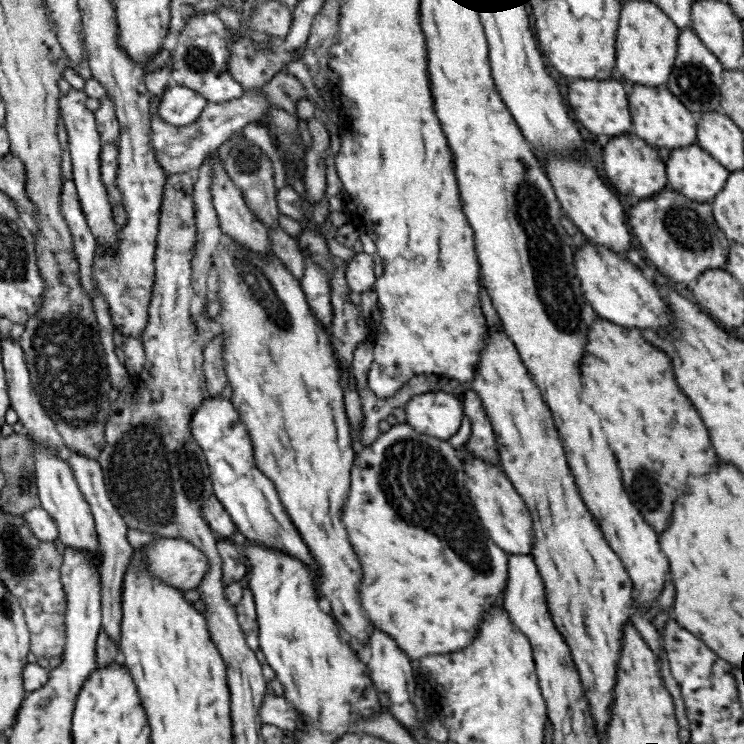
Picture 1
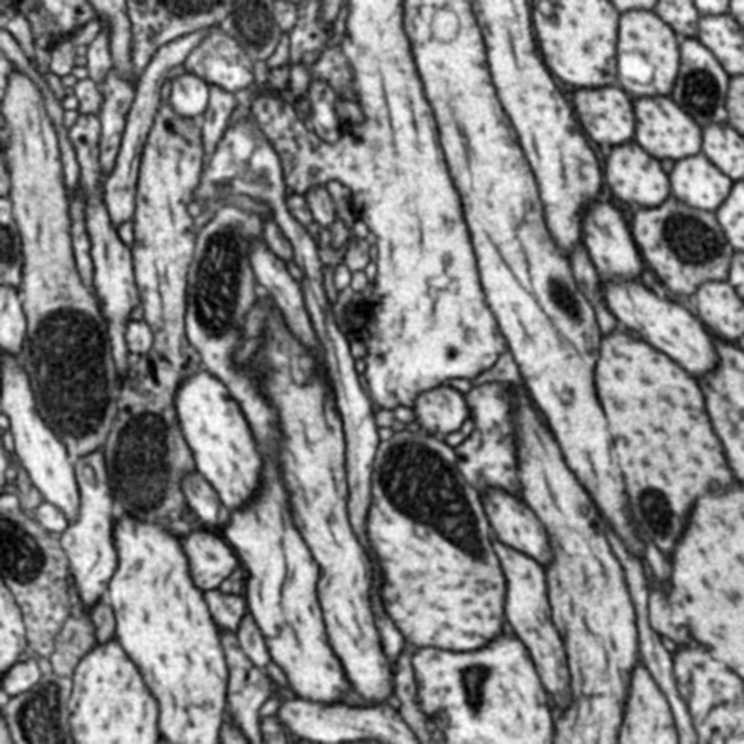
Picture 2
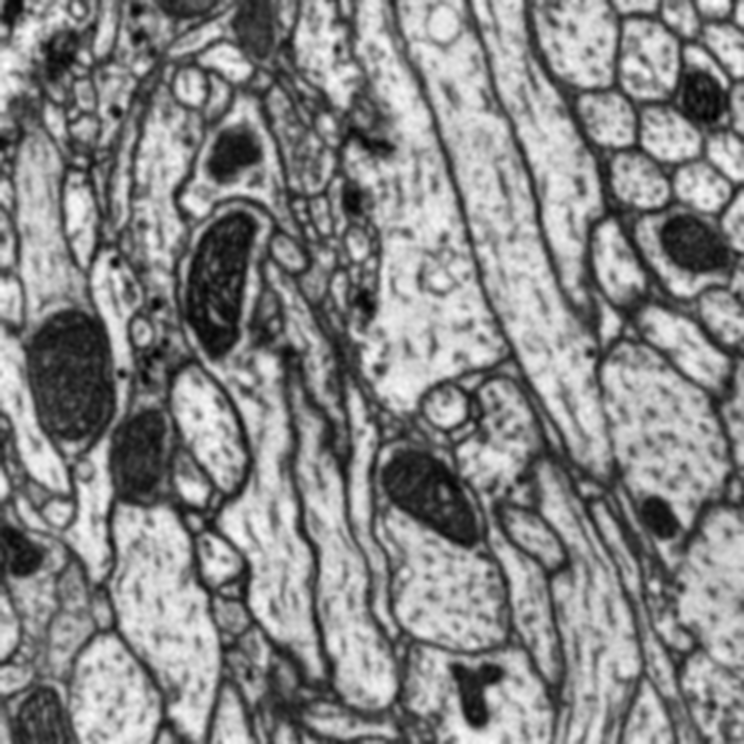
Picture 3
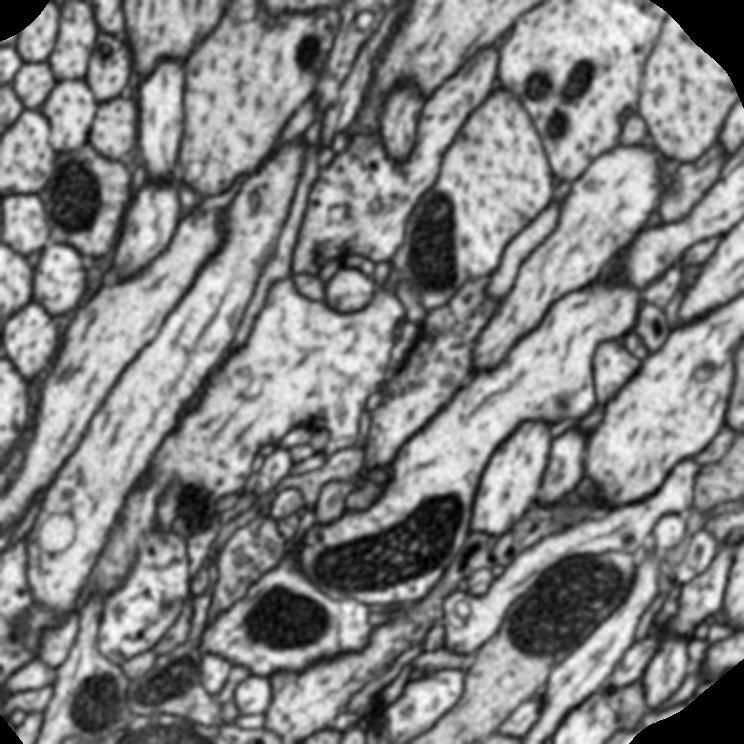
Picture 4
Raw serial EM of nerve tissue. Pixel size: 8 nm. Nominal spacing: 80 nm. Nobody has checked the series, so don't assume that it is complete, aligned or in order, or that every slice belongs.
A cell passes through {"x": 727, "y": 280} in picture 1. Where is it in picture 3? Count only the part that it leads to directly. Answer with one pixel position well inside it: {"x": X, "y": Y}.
{"x": 723, "y": 316}

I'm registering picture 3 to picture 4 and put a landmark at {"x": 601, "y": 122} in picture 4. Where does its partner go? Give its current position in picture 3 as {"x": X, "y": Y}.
{"x": 426, "y": 707}

